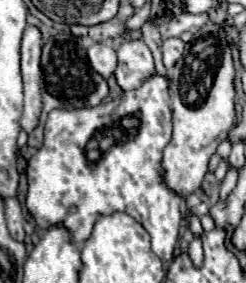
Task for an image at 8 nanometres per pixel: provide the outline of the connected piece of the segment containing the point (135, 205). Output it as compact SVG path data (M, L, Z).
M154 73L148 77L142 87L124 91L120 97L100 103L90 109L74 109L62 111L54 109L46 121L44 129L44 145L28 159L26 175L28 175L28 197L26 205L36 221L36 225L44 231L52 223L64 225L70 229L70 235L76 243L84 241L96 219L100 215L110 215L114 211L124 211L132 215L152 237L152 251L162 261L172 261L174 247L178 243L178 229L182 221L180 205L182 199L166 185L162 185L160 175L160 159L164 147L170 143L172 123L170 123L170 79Z

